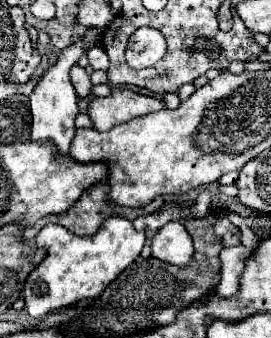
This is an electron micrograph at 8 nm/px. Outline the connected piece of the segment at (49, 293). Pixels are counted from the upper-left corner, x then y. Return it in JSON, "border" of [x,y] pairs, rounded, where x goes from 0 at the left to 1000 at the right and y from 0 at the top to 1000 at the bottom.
{"border":[[[410,639],[351,698],[284,698],[225,663],[173,663],[133,698],[133,719],[173,740],[173,757],[107,811],[85,888],[107,935],[151,941],[196,917],[269,905],[306,882],[365,876],[483,775],[498,775],[535,722],[535,686],[506,686],[461,645]]]}

